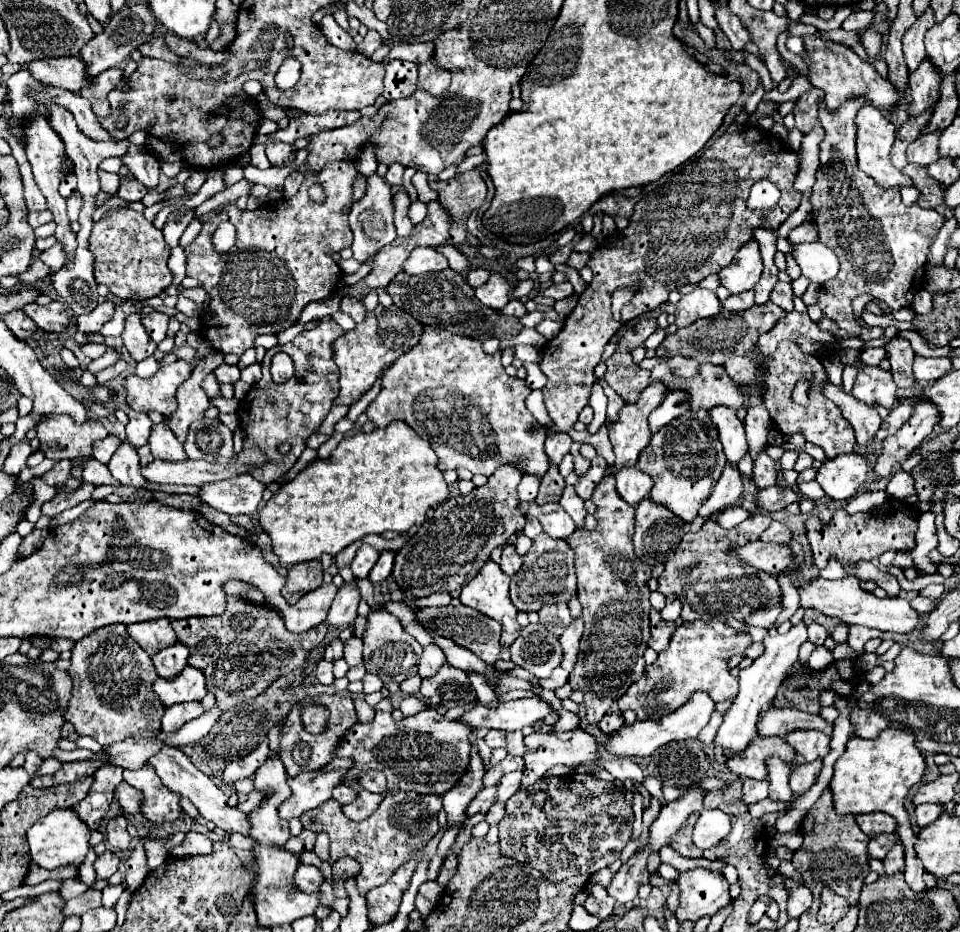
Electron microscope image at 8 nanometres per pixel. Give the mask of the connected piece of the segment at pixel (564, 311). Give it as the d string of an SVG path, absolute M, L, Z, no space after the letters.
M574 294L564 300L559 300L557 303L554 304L554 309L558 314L563 315L563 317L566 317L573 311L577 303L578 298Z

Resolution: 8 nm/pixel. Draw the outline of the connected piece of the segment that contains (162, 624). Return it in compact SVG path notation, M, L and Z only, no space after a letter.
M154 619L154 621L144 621L144 623L134 623L132 627L126 627L128 635L146 651L156 655L160 649L170 647L176 643L176 633L170 627L168 619Z

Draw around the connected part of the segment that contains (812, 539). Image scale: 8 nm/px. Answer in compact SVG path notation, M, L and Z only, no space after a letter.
M888 499L888 503L872 513L856 513L848 515L844 509L836 511L834 517L820 529L818 517L808 517L804 527L808 535L808 543L812 549L814 563L824 569L828 559L834 555L842 565L852 565L856 561L872 561L874 557L886 551L910 551L914 547L914 531L918 525L918 517L912 507L902 501Z

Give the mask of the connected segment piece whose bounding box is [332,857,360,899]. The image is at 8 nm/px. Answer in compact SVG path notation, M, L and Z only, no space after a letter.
M342 857L336 861L336 865L332 865L332 879L334 879L334 897L342 899L346 897L346 889L344 889L344 879L352 877L352 875L358 875L360 871L360 865L356 863L356 859L350 859L350 857Z

